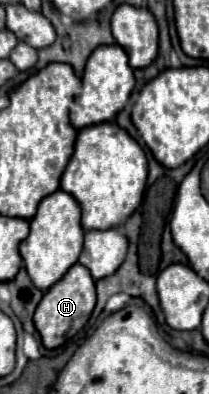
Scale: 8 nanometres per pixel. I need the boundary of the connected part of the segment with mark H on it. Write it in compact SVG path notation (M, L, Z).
M76 263L68 269L68 273L54 283L42 297L36 313L34 313L34 325L42 337L44 347L54 349L64 345L70 337L74 337L90 319L90 313L96 305L96 289L94 289L94 279L90 277L90 271Z

